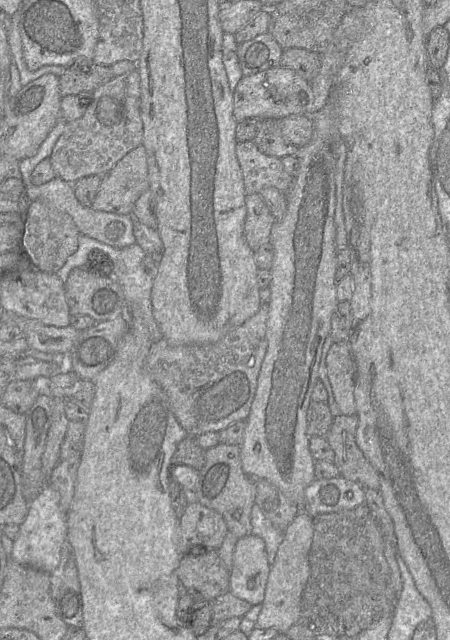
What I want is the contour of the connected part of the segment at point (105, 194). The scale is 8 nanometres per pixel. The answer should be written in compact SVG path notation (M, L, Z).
M141 145L128 152L102 177L91 208L131 215L135 202L147 189L150 189L147 154Z

